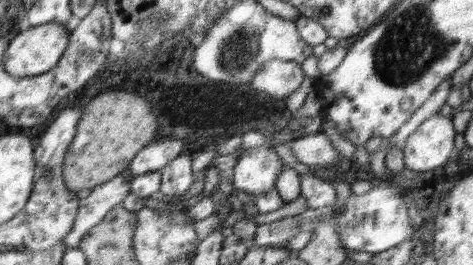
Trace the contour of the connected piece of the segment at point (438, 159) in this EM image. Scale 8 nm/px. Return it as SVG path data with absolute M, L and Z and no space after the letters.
M438 113L429 117L406 139L402 150L405 167L432 172L445 165L452 158L456 135L453 119Z

